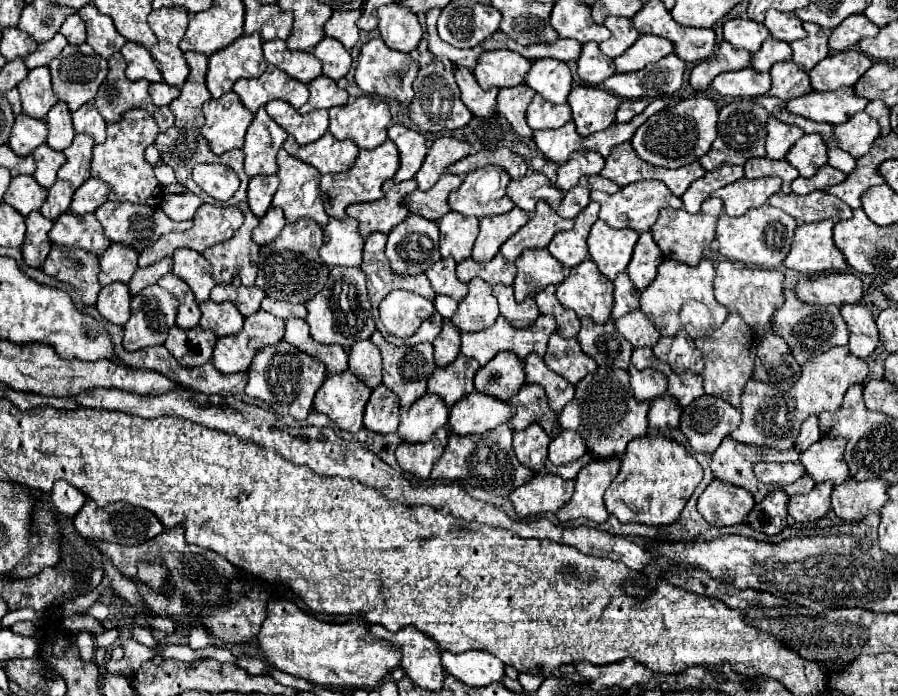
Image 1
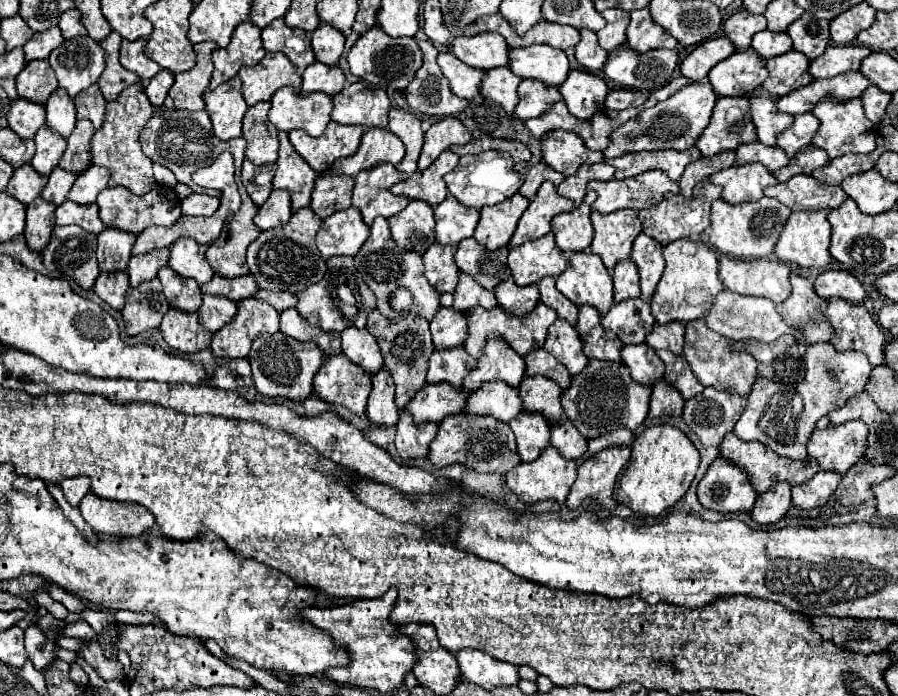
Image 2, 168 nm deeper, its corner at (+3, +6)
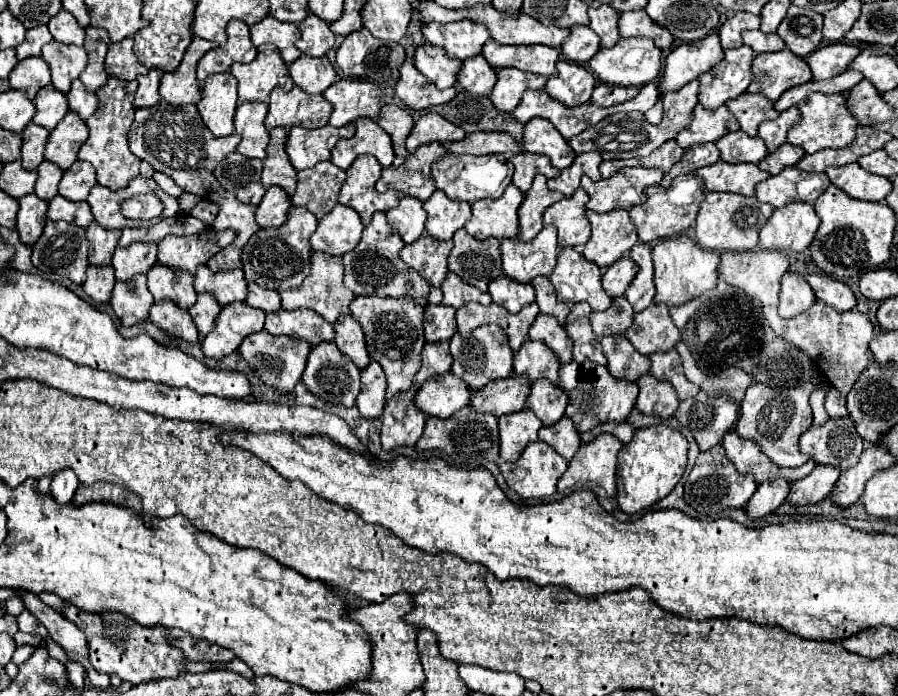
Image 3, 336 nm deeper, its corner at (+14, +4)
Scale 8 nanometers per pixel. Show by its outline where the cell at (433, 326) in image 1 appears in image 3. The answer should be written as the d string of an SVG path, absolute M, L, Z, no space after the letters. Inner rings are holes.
M385 212L373 214L373 220L363 230L363 238L357 244L355 250L347 252L343 256L345 262L345 286L355 292L357 296L389 296L389 298L401 298L401 296L413 296L417 302L425 304L429 294L429 284L413 272L401 258L399 250L403 248L401 236L389 226Z

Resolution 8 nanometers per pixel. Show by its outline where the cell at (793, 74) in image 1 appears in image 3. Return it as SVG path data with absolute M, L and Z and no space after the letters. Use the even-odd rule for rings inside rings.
M787 48L773 54L757 54L751 72L753 72L753 80L747 92L763 94L773 102L785 90L811 80L811 70L807 62L799 56L793 56L793 52Z

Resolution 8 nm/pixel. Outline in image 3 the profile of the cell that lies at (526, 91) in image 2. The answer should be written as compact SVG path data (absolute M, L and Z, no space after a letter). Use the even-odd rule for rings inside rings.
M497 68L497 82L489 94L495 108L503 112L513 112L525 90L545 88L545 78L537 74L527 74L517 68Z

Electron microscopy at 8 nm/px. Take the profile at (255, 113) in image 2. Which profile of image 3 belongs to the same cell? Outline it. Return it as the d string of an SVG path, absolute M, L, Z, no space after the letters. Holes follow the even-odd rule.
M241 102L235 112L235 132L241 136L237 152L249 158L263 160L269 144L269 130L263 120L267 116L267 102Z

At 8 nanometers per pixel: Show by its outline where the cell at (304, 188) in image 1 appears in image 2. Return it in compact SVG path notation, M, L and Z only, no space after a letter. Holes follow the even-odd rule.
M280 132L280 150L278 150L278 170L272 180L274 188L288 190L292 198L292 212L300 208L308 208L312 200L312 190L318 174L310 168L310 164L292 148L288 134Z

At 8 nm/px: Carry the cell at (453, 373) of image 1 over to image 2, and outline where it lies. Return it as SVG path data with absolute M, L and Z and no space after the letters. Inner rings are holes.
M462 346L452 348L452 350L436 350L428 364L426 382L428 384L448 382L456 390L460 390L464 376L470 370L474 370L474 366L476 366L476 358L466 354L466 350Z

